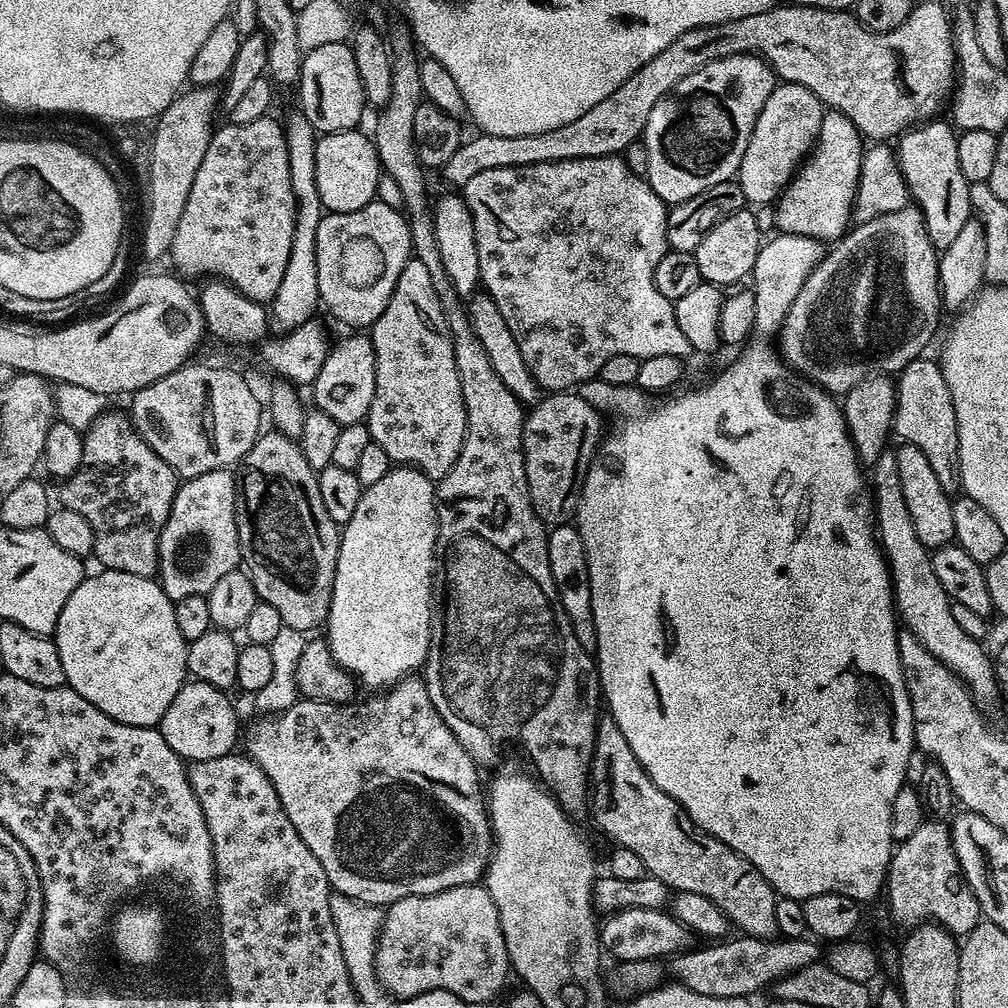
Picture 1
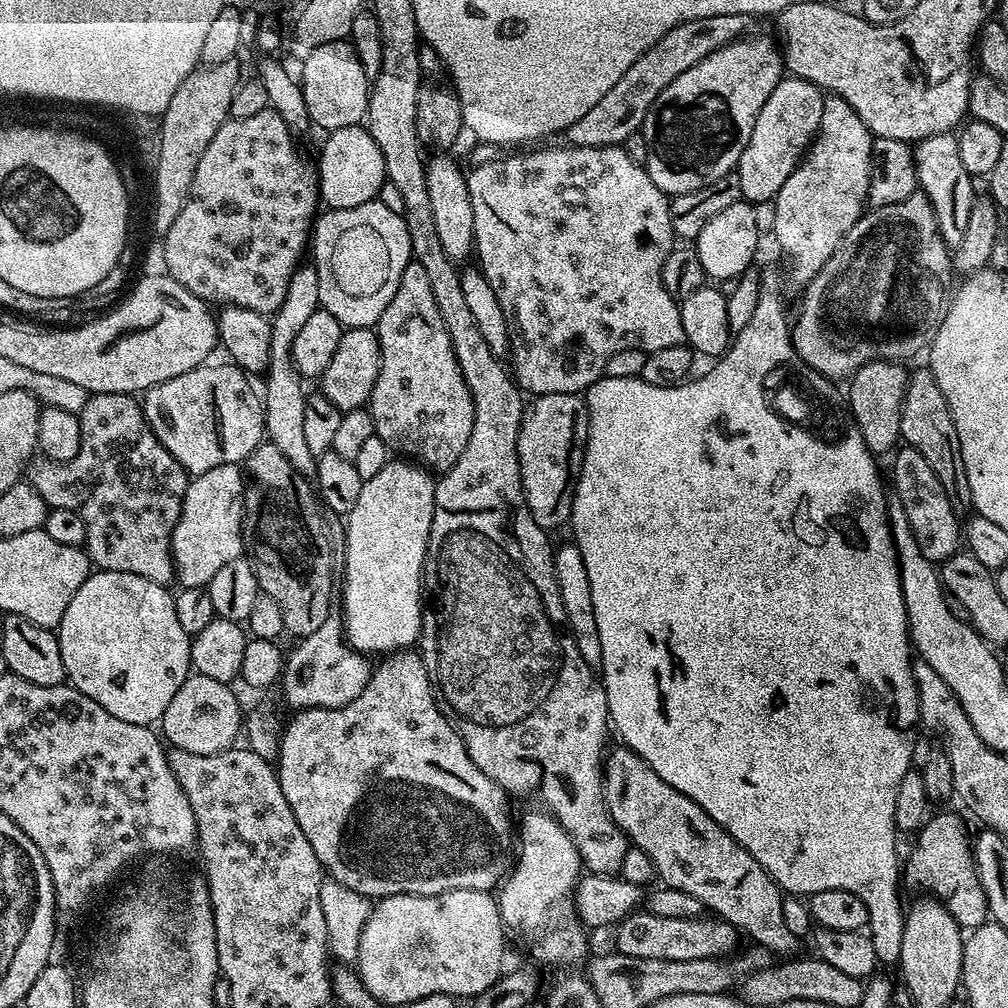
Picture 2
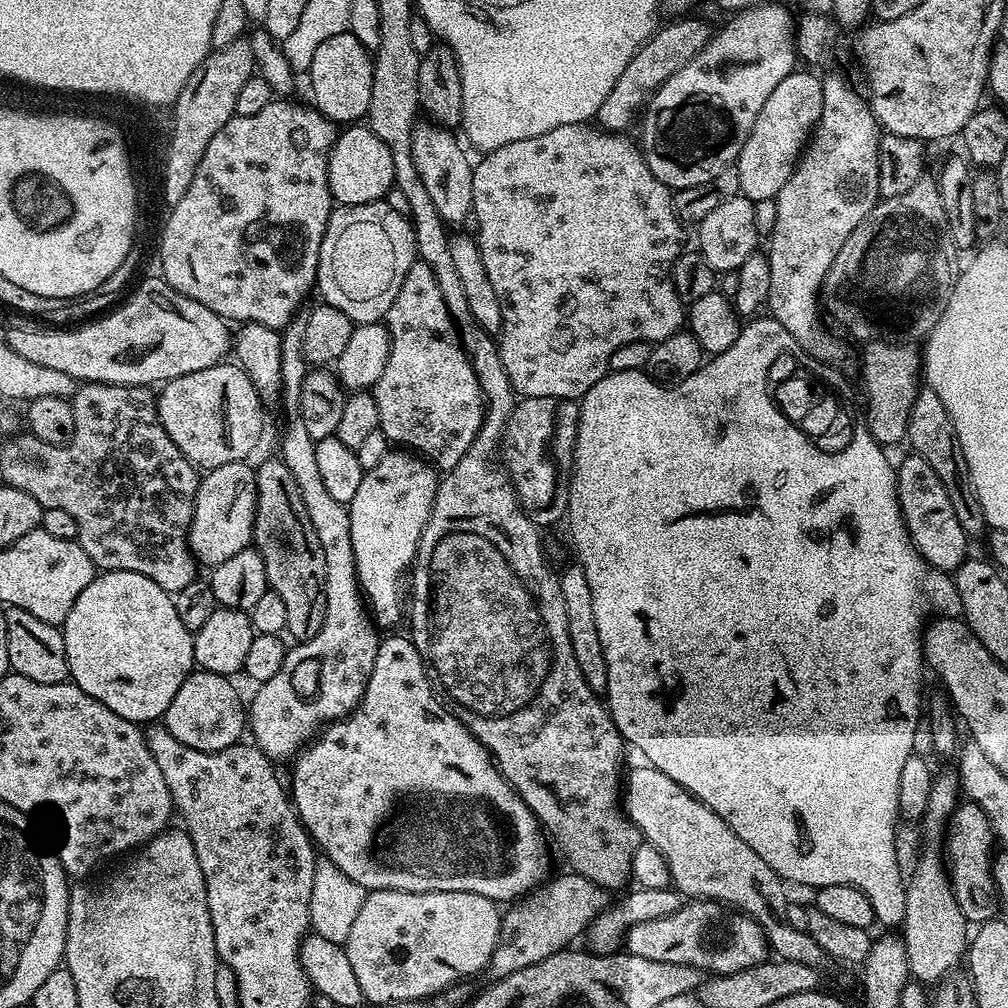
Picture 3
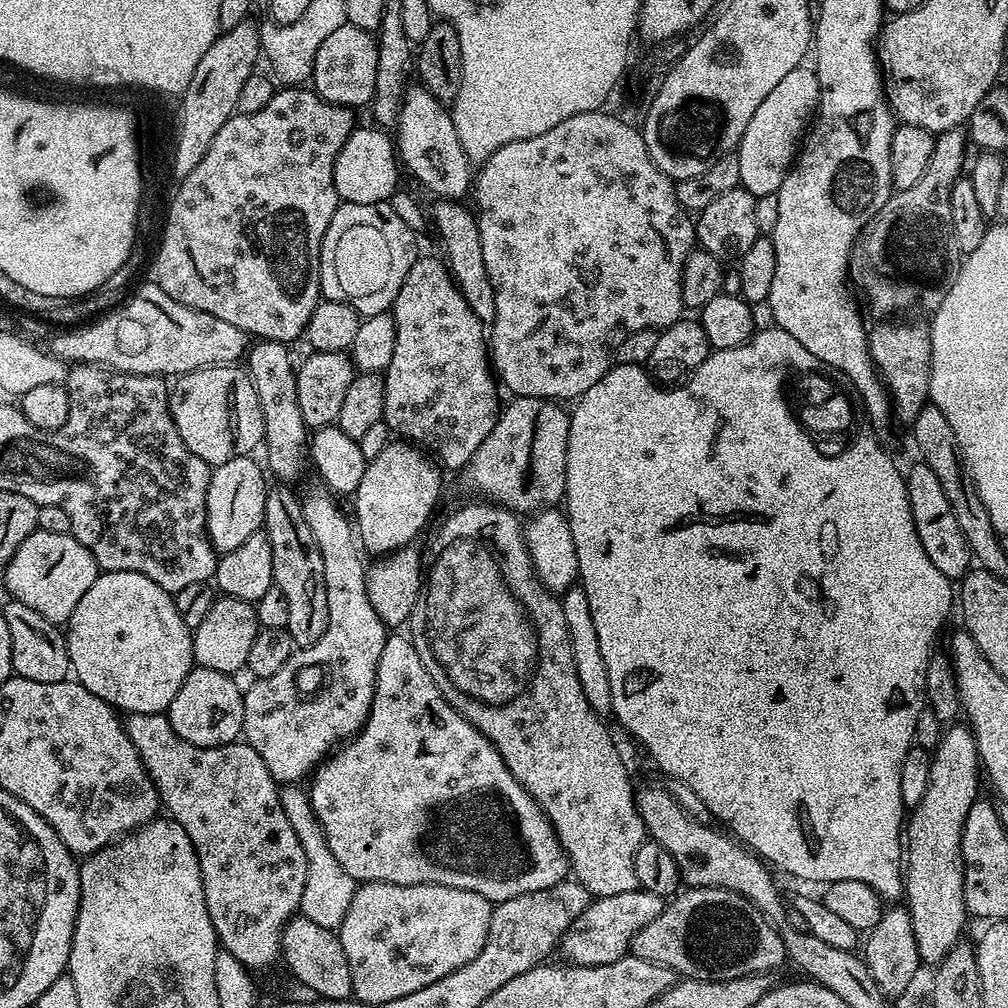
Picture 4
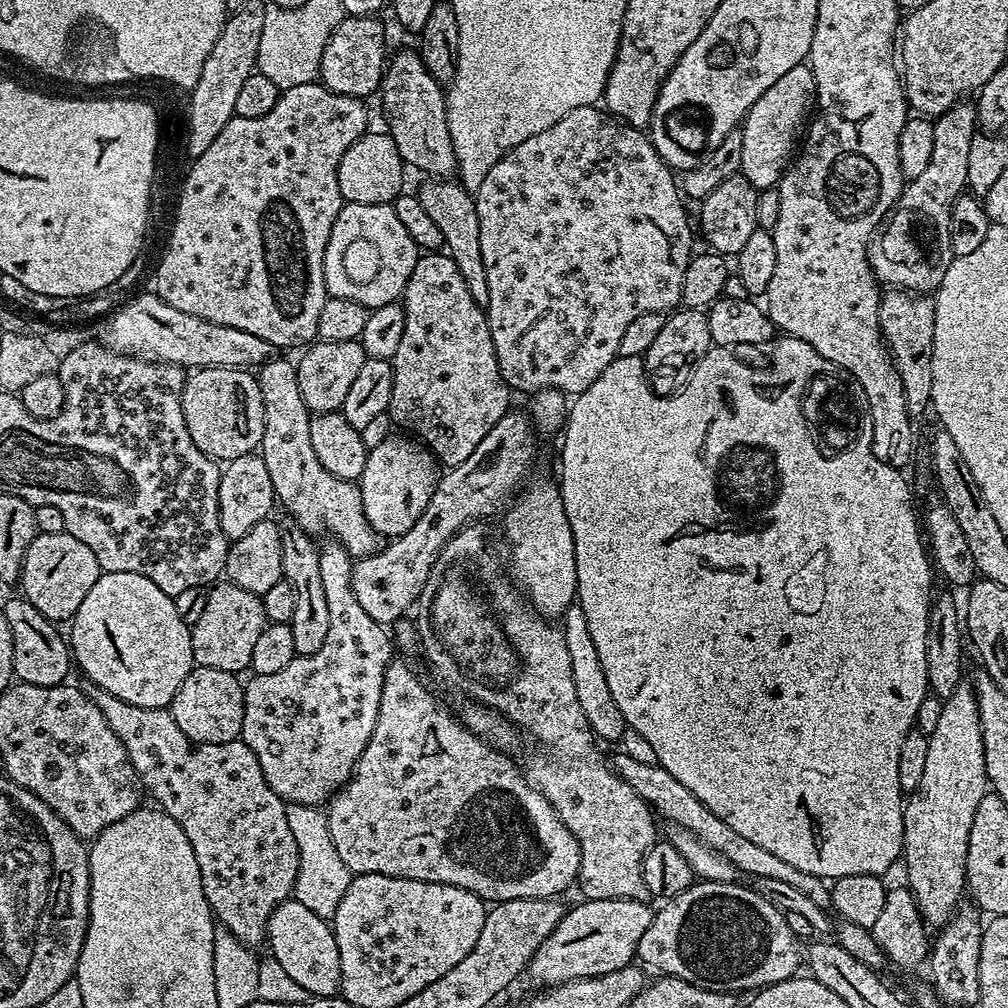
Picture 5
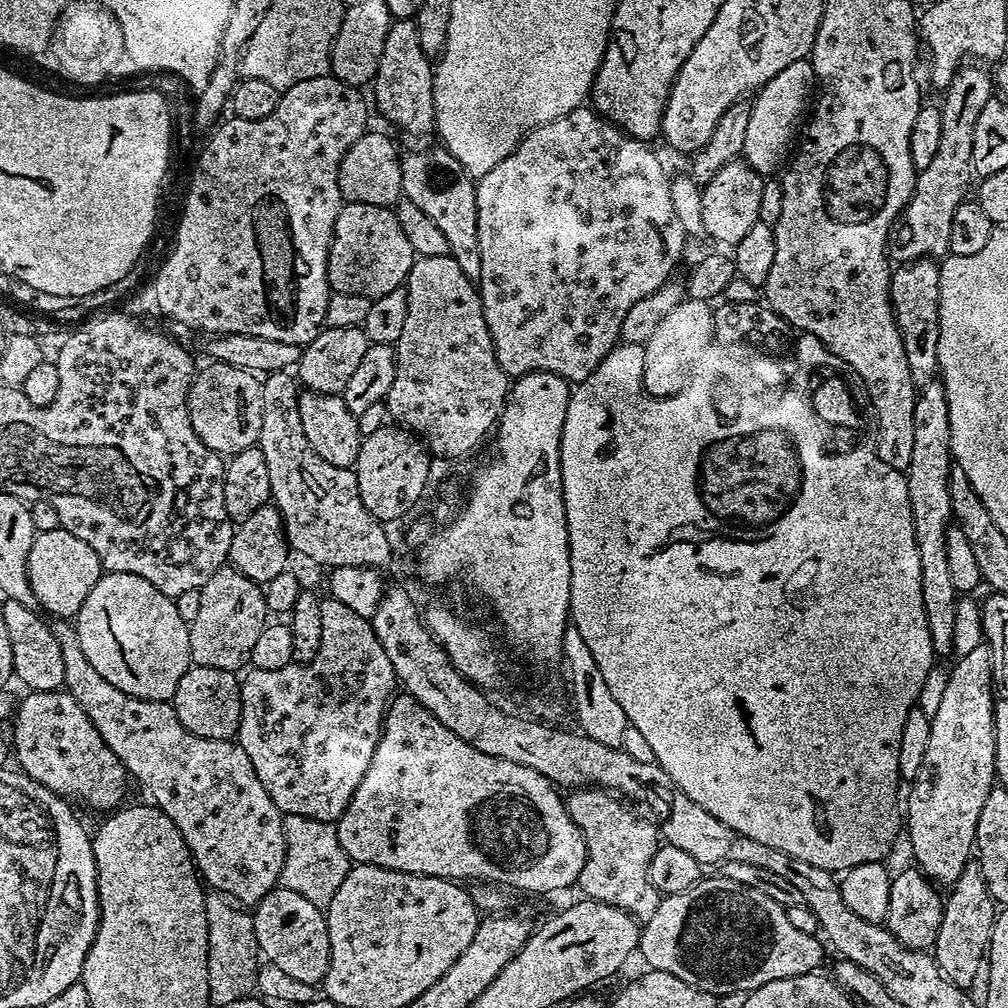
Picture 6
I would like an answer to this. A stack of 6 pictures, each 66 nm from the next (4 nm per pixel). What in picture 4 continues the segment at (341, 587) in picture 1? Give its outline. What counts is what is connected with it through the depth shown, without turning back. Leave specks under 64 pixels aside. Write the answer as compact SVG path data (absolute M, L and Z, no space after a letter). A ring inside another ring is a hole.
M390 442L365 463L362 482L358 482L354 493L354 527L365 553L387 554L409 547L415 541L412 539L427 526L436 508L436 499L440 496L439 471L441 469L411 442Z

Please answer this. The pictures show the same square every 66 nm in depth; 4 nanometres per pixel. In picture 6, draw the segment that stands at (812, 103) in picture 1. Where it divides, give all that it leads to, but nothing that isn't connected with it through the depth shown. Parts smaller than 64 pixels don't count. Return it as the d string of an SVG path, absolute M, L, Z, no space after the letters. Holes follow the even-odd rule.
M805 58L798 62L790 62L790 66L786 66L786 70L778 70L778 74L774 74L774 78L770 78L770 82L766 82L755 93L754 99L751 101L750 123L746 126L746 142L742 159L759 176L771 177L785 167L786 161L793 151L794 141L801 131L802 121L809 111L810 101L813 99L817 84L816 71L812 69L812 61Z

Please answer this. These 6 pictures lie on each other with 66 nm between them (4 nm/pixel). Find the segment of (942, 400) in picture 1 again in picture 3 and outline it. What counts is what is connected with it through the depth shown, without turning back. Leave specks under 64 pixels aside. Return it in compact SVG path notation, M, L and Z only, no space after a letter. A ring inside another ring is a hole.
M927 386L921 387L920 393L914 398L914 406L910 410L907 443L912 443L911 451L915 455L926 458L942 478L942 486L946 486L946 494L950 494L950 502L954 505L954 514L958 514L958 522L962 522L962 530L968 532L969 537L976 538L980 531L985 531L986 525L982 506L974 494L972 484L968 480L968 468L960 453L958 434L954 430L954 422L950 422L950 414L946 414L946 406L942 406L942 398L934 394L934 390Z

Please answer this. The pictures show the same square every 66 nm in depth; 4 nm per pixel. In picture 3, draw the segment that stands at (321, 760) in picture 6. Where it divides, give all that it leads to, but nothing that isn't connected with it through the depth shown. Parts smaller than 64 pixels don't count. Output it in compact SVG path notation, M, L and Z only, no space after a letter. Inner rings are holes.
M304 314L293 316L292 321L280 332L280 404L288 415L288 421L285 422L284 433L280 436L278 456L283 460L286 470L294 474L294 482L298 482L306 514L310 514L310 526L314 526L314 534L318 534L318 543L321 544L322 554L326 557L326 606L322 630L318 630L314 638L301 640L292 646L296 648L289 647L284 653L282 670L278 670L274 678L259 685L255 689L257 692L252 696L252 704L250 700L247 705L246 724L250 729L250 736L252 732L251 739L273 762L288 759L291 761L321 729L334 720L343 720L358 707L366 690L366 682L370 682L374 658L378 658L378 646L381 642L381 637L376 636L377 629L366 619L366 604L362 599L360 583L356 577L354 542L350 542L348 506L342 502L334 502L334 498L330 498L330 493L322 483L318 461L314 455L316 441L310 438L300 417L302 382L310 371L310 365L305 360L302 350L305 335Z

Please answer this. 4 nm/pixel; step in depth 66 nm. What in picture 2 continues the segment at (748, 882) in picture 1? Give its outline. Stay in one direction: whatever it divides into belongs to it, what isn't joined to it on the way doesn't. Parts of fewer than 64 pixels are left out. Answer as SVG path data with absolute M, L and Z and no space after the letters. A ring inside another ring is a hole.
M619 746L607 753L603 757L602 763L604 766L604 805L608 807L610 818L628 835L629 841L635 847L641 848L644 853L650 858L650 862L654 862L656 867L657 877L667 887L674 890L682 890L682 894L690 894L690 898L698 898L698 902L709 913L715 914L719 919L730 922L736 927L737 933L749 936L753 945L759 946L773 954L792 954L798 944L798 937L790 934L790 930L786 927L786 922L782 922L782 902L785 897L782 895L782 889L779 884L776 884L770 878L770 874L755 858L750 855L745 848L738 846L738 842L734 842L734 838L730 838L726 834L726 830L722 830L722 826L718 826L718 822L714 822L714 818L710 818L710 814L706 814L706 810L702 810L702 806L698 806L698 802L694 802L690 798L686 798L686 794L682 794L678 790L674 790L674 786L670 786L666 782L662 782L662 778L658 778L658 774L654 774L654 770L646 761L640 759L631 748L627 746Z

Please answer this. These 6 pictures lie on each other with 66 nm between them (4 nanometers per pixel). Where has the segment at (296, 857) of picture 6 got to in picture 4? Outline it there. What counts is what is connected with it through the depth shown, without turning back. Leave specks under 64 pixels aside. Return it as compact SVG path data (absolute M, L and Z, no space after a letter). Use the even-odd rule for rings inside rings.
M280 784L279 789L282 810L286 810L286 818L290 818L290 826L294 826L294 834L298 834L302 850L306 850L306 890L302 894L300 912L318 926L339 929L346 918L346 910L350 910L350 902L356 893L358 881L346 874L338 858L334 858L334 850L330 850L326 842L326 834L314 814L307 791L300 784Z

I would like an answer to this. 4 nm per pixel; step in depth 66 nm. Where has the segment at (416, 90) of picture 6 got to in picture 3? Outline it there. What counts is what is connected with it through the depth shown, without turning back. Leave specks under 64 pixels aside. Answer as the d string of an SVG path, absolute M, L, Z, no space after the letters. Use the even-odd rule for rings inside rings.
M431 122L417 123L416 127L412 129L414 166L418 166L418 175L422 178L422 183L426 185L426 191L434 201L438 214L448 226L460 224L467 216L469 219L473 215L472 195L474 194L473 161L471 159L468 161L468 156L464 153L465 145L456 144L456 140L452 136L455 135L449 129Z

